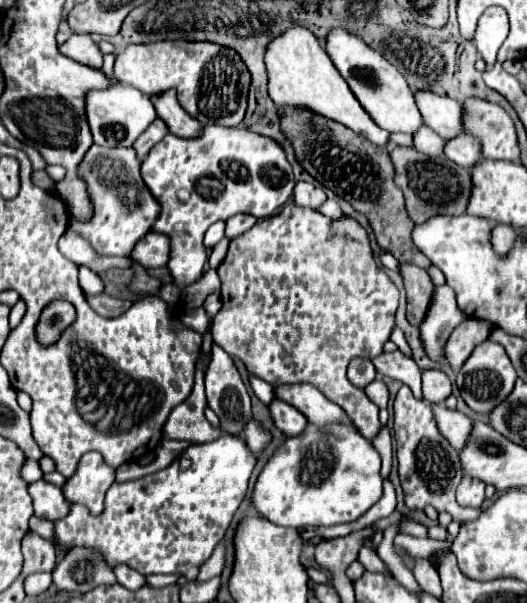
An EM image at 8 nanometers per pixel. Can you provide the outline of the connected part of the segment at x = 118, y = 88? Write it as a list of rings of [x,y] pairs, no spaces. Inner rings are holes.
[[[113,83],[111,89],[105,91],[91,91],[87,93],[87,121],[93,133],[93,141],[103,147],[133,147],[137,137],[153,123],[157,117],[155,107],[147,93],[123,85]]]

